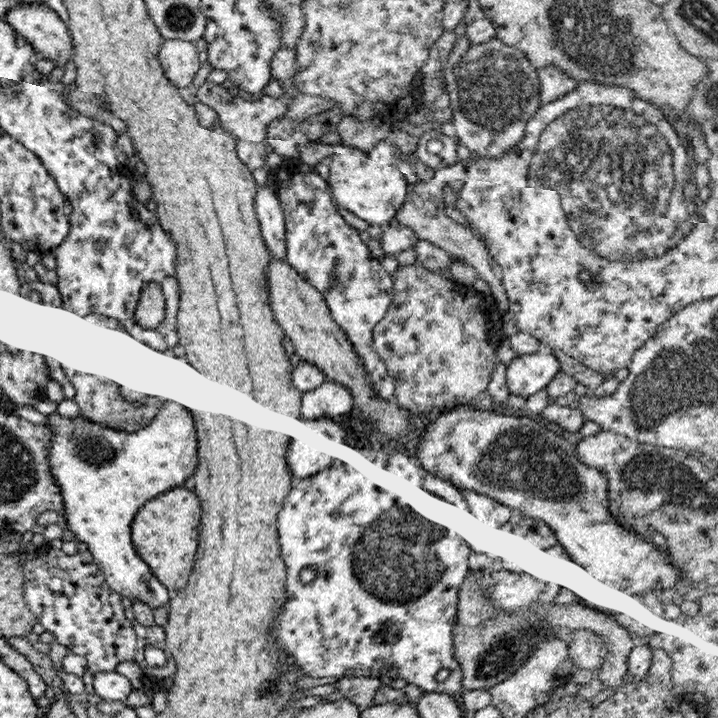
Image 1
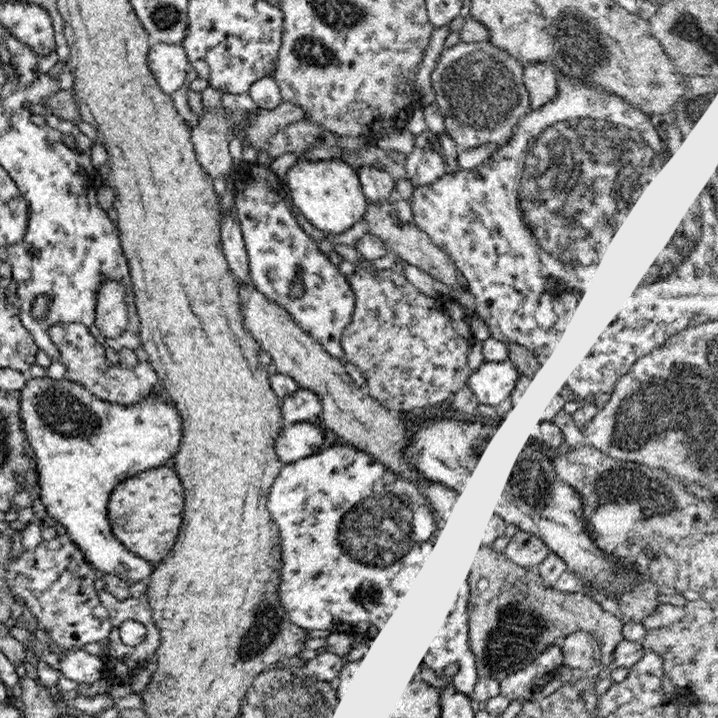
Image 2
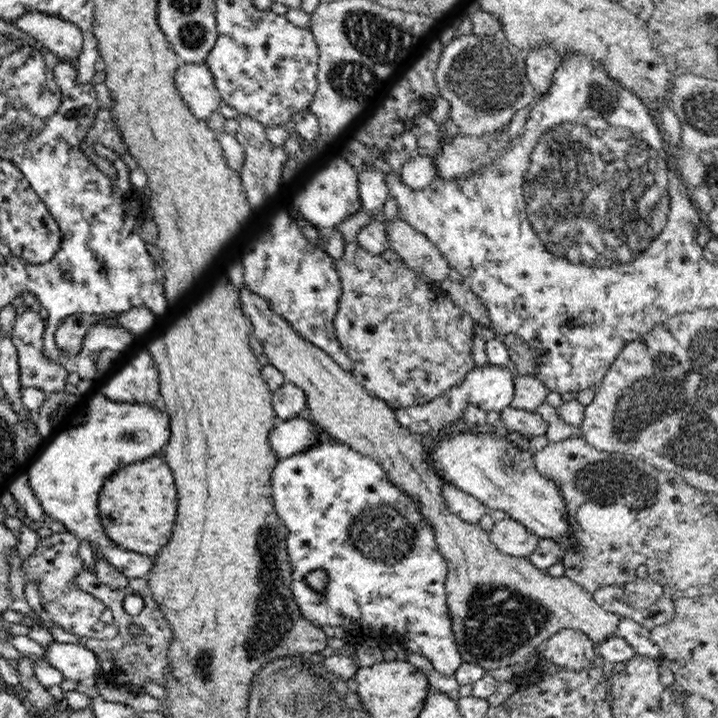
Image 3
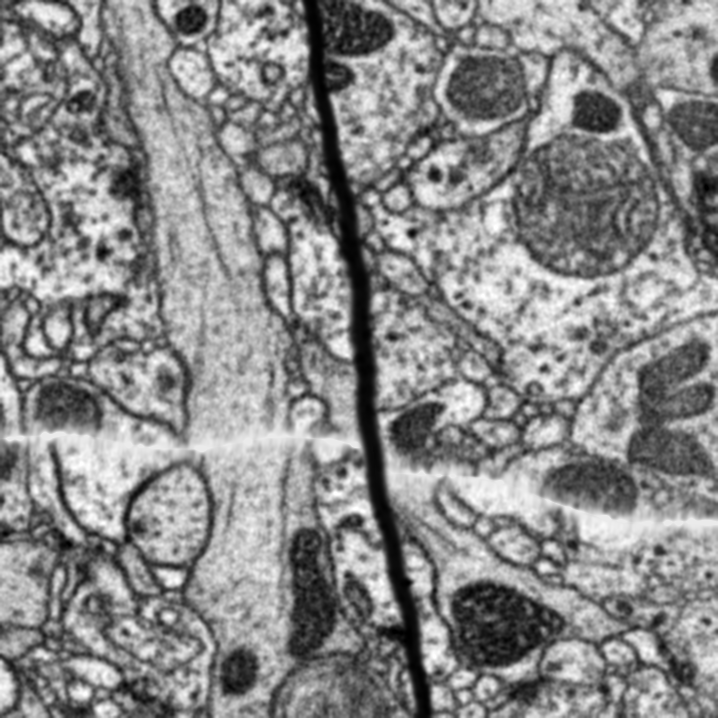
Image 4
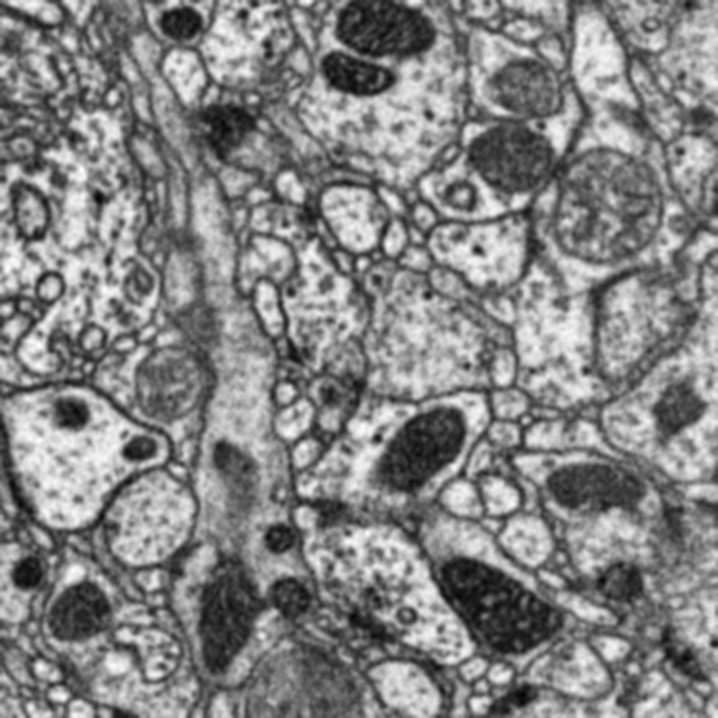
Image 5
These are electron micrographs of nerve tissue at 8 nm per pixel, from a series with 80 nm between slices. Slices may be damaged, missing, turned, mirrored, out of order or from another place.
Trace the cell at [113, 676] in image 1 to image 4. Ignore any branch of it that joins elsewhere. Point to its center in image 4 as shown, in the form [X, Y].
[91, 670]

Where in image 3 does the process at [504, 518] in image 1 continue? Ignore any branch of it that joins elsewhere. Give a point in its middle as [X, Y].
[463, 505]

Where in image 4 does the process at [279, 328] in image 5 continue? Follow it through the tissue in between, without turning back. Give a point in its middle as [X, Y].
[276, 281]

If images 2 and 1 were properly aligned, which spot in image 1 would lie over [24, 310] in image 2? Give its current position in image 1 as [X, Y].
[63, 303]

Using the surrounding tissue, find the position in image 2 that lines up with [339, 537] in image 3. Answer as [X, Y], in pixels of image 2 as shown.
[336, 538]

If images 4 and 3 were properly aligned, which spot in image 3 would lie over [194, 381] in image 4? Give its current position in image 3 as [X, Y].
[171, 369]

